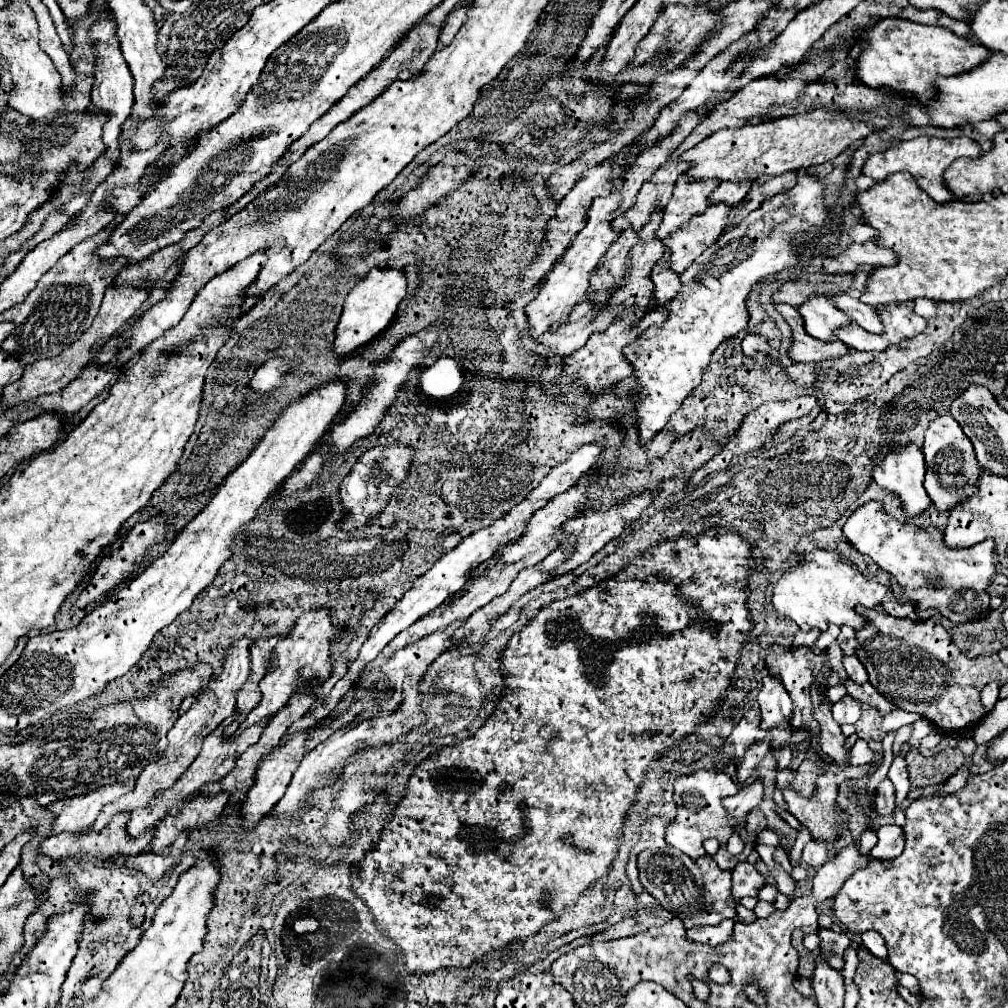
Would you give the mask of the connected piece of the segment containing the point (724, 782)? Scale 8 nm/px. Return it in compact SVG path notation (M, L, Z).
M698 769L690 775L682 775L676 779L674 783L674 801L678 805L678 813L674 817L674 821L670 821L670 825L666 827L666 841L676 847L678 851L686 853L692 861L696 861L698 857L706 855L706 849L702 845L704 839L714 837L720 841L720 849L716 855L712 855L712 859L718 863L720 869L732 871L740 861L746 861L746 857L750 855L750 851L756 847L756 837L750 835L746 829L740 827L740 835L746 841L746 849L742 855L734 857L726 851L726 841L728 837L736 831L732 825L728 825L728 813L722 805L722 799L728 795L736 793L736 783L730 779L730 775L722 773L722 771L708 771L708 769Z

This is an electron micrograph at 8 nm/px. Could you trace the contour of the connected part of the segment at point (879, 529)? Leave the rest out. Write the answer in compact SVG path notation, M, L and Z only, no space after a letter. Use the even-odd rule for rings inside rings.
M870 501L870 503L858 507L844 525L844 537L860 553L872 557L872 561L880 569L894 575L898 585L904 589L904 593L900 597L896 597L898 603L906 601L906 603L914 603L918 609L938 609L952 623L966 623L970 619L980 617L984 611L988 611L990 597L984 593L984 587L990 585L990 577L996 573L996 567L994 567L994 559L996 559L994 541L986 539L986 541L982 541L978 545L972 545L972 547L966 547L966 549L950 549L944 543L942 529L938 529L936 525L930 525L924 531L916 525L900 523L898 519L894 519L892 515L886 513L886 509L880 501Z

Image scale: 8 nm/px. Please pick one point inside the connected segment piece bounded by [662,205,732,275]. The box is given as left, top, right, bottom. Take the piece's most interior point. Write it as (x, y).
(688, 242)

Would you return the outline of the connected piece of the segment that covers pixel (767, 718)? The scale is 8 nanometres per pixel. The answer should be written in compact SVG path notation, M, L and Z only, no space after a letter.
M762 669L760 677L762 677L762 689L758 693L758 703L762 711L762 727L774 729L778 723L792 717L794 703L786 693L782 681L774 677L768 669Z

